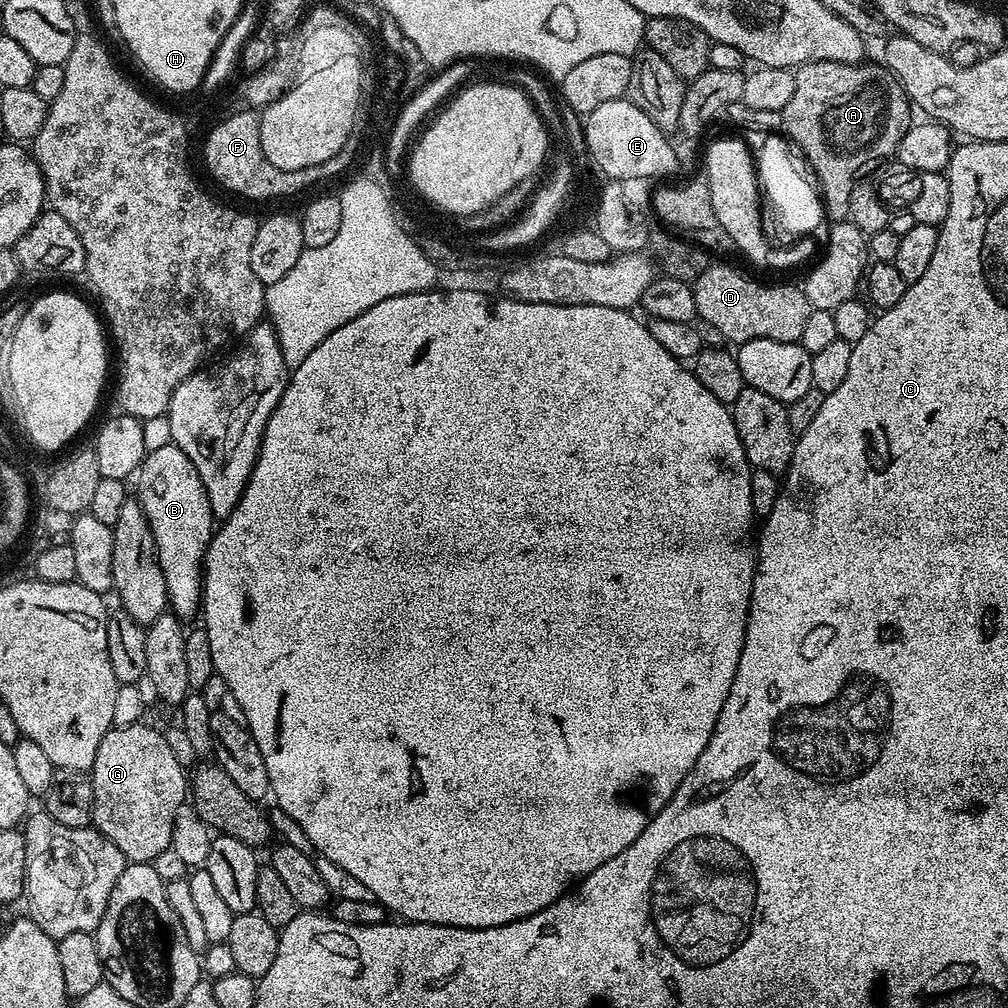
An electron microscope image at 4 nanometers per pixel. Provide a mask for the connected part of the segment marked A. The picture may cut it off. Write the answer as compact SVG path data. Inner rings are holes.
M810 60L800 65L795 69L794 95L790 97L790 102L786 102L782 113L783 135L808 155L807 167L819 187L825 217L832 222L847 221L850 194L861 183L863 176L860 175L867 168L874 167L883 156L891 152L893 155L894 150L899 149L900 139L908 132L913 119L908 94L899 83L879 84L872 77L871 70L864 67L860 64L843 64L837 60Z

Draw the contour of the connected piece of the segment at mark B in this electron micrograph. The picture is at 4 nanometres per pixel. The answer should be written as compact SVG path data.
M171 442L147 453L138 469L140 496L138 503L143 511L150 544L156 547L154 560L164 579L168 603L177 617L192 616L202 608L202 565L204 551L212 540L214 517L206 498L198 470L186 458L184 451Z

